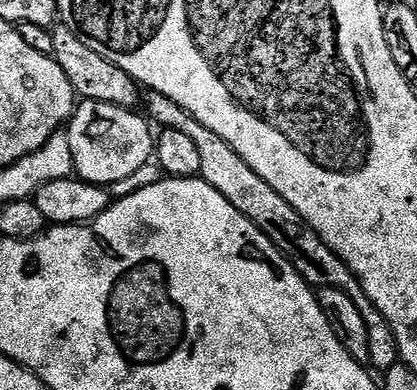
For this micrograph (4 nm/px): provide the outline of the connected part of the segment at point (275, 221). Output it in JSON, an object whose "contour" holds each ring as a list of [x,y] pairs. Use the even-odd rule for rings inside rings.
{"contour":[[[148,91],[146,107],[147,103],[147,118],[157,128],[178,129],[178,133],[186,133],[186,137],[194,140],[194,145],[197,146],[198,153],[202,157],[199,178],[214,185],[214,189],[218,189],[218,193],[222,193],[222,197],[226,197],[226,201],[230,201],[230,205],[234,205],[238,213],[242,213],[250,222],[258,225],[258,229],[262,229],[262,233],[266,233],[266,237],[270,237],[270,241],[274,241],[276,248],[290,260],[296,272],[303,275],[313,288],[342,289],[342,293],[346,293],[346,297],[350,297],[350,301],[358,305],[358,313],[362,313],[362,321],[366,321],[366,329],[370,337],[368,363],[376,366],[377,372],[389,371],[400,359],[394,329],[390,329],[386,317],[382,317],[382,313],[378,313],[376,306],[368,300],[362,285],[356,280],[356,274],[349,271],[348,266],[326,245],[326,241],[318,237],[318,233],[314,233],[314,229],[300,216],[298,209],[294,209],[294,205],[290,205],[290,201],[286,201],[286,197],[279,195],[273,187],[266,185],[266,181],[262,181],[262,177],[258,177],[258,173],[254,173],[254,169],[250,169],[250,165],[246,165],[246,161],[238,157],[238,153],[226,140],[218,137],[218,133],[206,129],[202,121],[198,121],[198,117],[182,109],[178,101],[170,101],[170,97],[157,91]]]}

